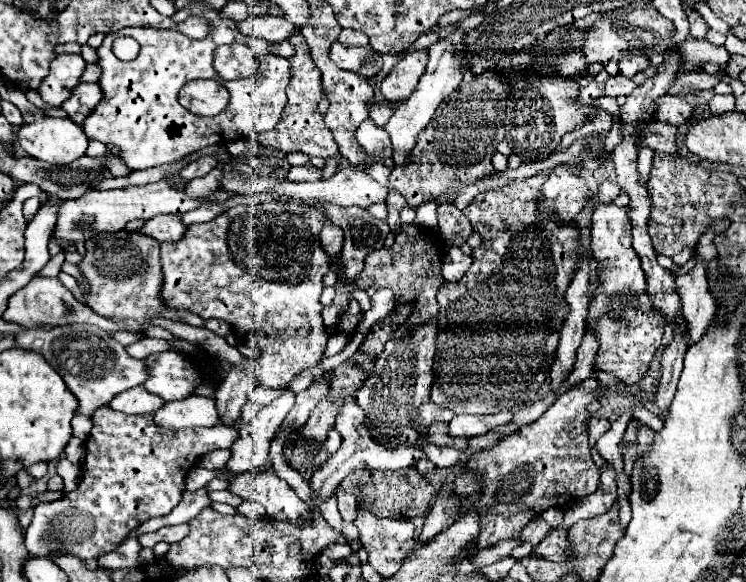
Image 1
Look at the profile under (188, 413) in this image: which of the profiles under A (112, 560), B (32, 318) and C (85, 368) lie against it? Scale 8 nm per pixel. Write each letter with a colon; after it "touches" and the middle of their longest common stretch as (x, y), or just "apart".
A: apart
B: apart
C: apart

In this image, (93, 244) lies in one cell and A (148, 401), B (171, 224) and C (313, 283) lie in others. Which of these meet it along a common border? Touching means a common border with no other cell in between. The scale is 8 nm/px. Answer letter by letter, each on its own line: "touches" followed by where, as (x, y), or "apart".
A: apart
B: touches (149, 235)
C: touches (162, 279)

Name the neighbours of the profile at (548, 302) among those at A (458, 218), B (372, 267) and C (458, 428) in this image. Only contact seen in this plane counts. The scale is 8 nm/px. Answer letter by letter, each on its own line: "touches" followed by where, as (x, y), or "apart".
A: touches (469, 220)
B: touches (436, 298)
C: touches (483, 414)

